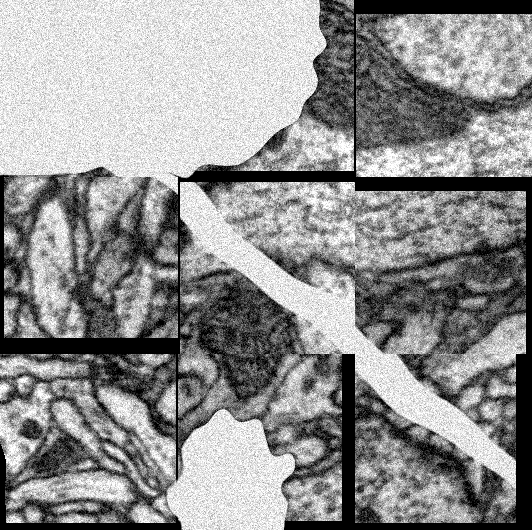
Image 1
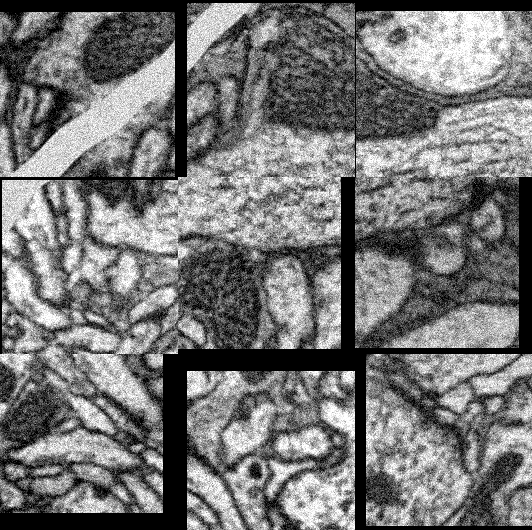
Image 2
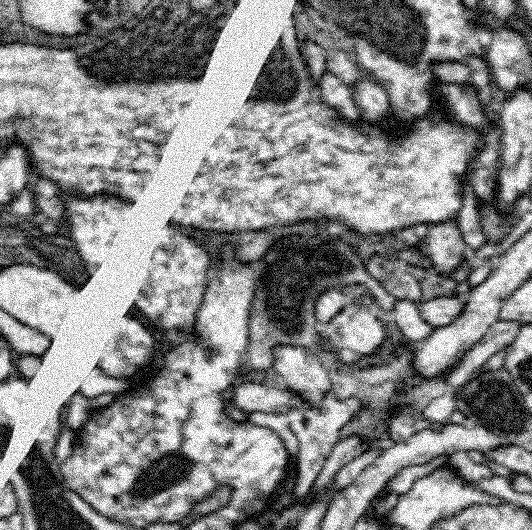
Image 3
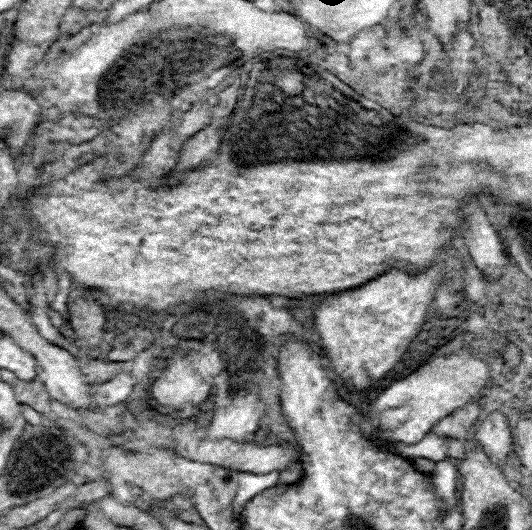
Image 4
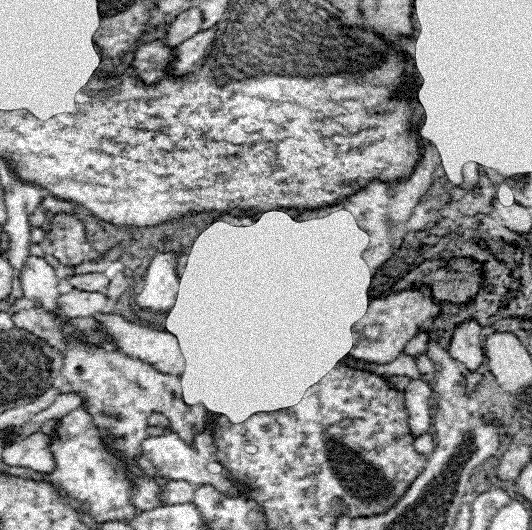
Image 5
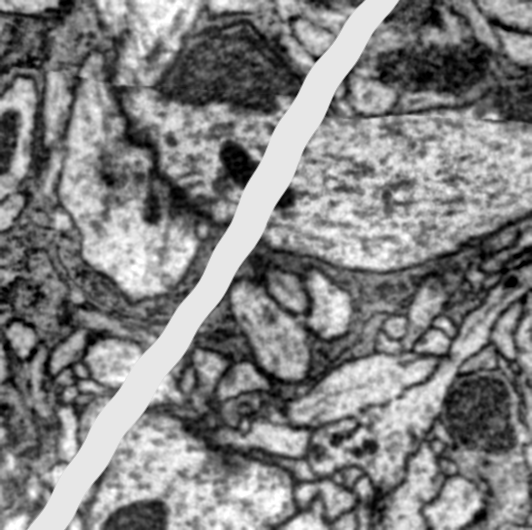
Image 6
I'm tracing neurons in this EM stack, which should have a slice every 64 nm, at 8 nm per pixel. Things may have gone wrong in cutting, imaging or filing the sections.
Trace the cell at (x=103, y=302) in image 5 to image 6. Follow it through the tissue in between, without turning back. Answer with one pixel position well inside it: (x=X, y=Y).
(x=436, y=342)

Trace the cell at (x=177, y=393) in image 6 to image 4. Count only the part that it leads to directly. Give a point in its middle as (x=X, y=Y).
(x=446, y=384)

